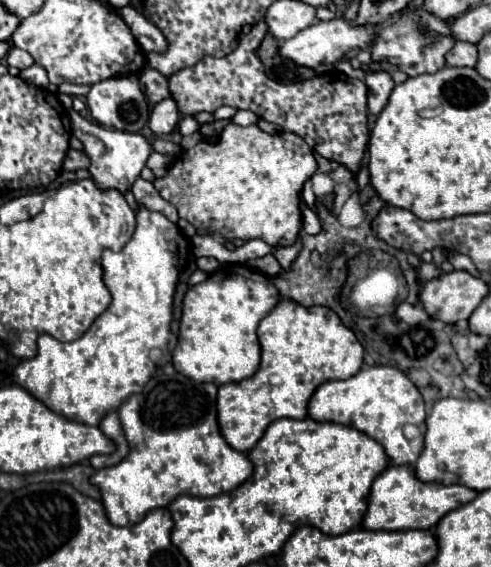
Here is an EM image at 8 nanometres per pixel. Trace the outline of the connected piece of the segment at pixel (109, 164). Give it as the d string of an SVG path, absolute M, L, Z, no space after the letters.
M69 110L69 118L71 118L71 128L75 138L83 144L85 154L89 156L89 176L91 180L97 184L99 190L117 190L121 194L125 194L127 190L131 190L133 182L139 178L141 170L145 168L145 162L151 154L149 150L149 142L141 136L141 134L133 134L133 132L121 132L121 130L113 130L113 128L105 128L97 122L89 122L83 116L79 116L75 110Z

